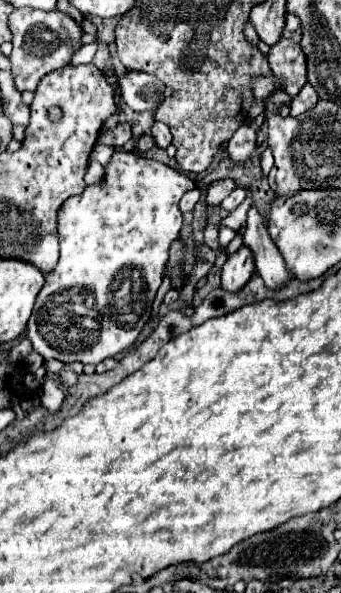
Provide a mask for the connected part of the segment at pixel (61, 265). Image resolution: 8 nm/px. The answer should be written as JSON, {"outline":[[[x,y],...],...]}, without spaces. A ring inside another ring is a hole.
{"outline":[[[114,152],[112,160],[108,162],[106,166],[106,176],[100,184],[94,184],[94,186],[88,186],[82,194],[78,196],[72,196],[70,200],[66,200],[66,204],[60,206],[58,210],[58,234],[60,234],[60,260],[56,264],[56,268],[52,272],[46,274],[46,282],[36,298],[36,304],[34,304],[34,312],[28,320],[28,338],[32,340],[32,346],[34,350],[44,358],[44,360],[50,360],[50,358],[56,358],[56,360],[62,360],[66,364],[72,364],[72,362],[82,362],[82,364],[98,364],[102,362],[104,358],[110,358],[110,356],[116,356],[118,352],[126,350],[128,346],[132,346],[138,338],[138,334],[142,332],[142,328],[146,326],[148,318],[150,318],[150,312],[152,312],[152,300],[156,296],[156,290],[158,286],[162,284],[162,274],[164,274],[164,266],[168,262],[168,248],[170,244],[178,238],[178,232],[180,232],[180,226],[182,226],[182,212],[178,208],[178,202],[180,198],[184,196],[184,192],[192,190],[194,188],[194,180],[184,176],[180,170],[174,170],[158,160],[152,160],[152,158],[144,158],[140,154],[134,154],[134,152]]]}

